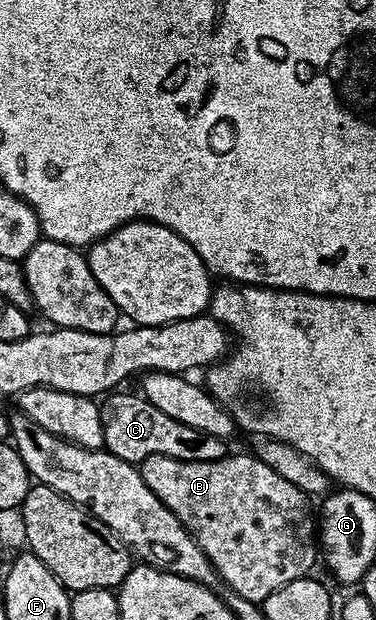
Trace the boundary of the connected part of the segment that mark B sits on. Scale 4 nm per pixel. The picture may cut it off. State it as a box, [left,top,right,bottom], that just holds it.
[140,455,320,603]

